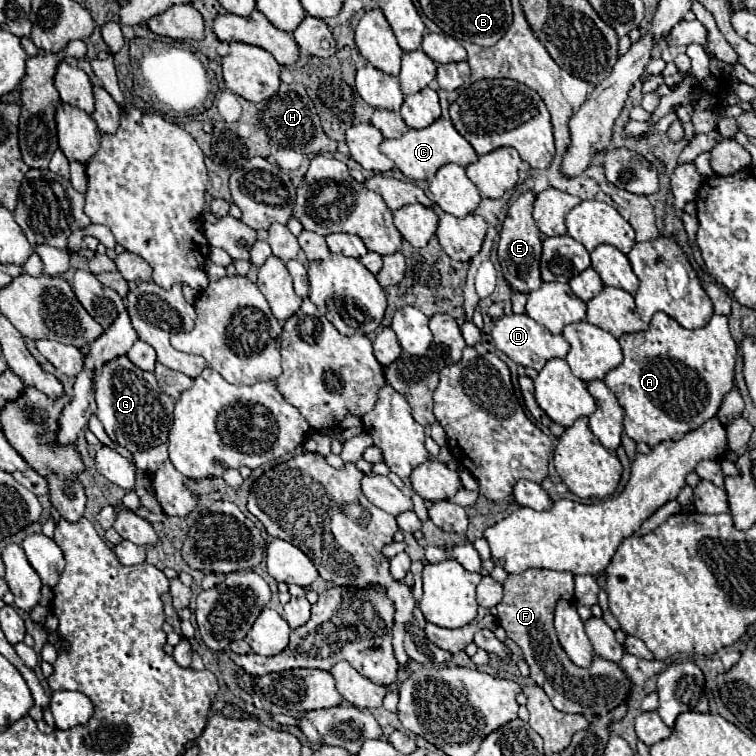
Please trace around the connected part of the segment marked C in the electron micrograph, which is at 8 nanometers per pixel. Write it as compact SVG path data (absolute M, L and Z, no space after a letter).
M437 119L435 123L431 123L425 129L409 129L407 133L403 133L399 139L383 139L383 143L379 145L379 149L395 163L395 167L413 181L427 181L435 175L435 171L439 167L443 167L445 163L457 163L461 167L467 167L469 163L477 161L477 153L475 149L455 131L453 123L449 119Z

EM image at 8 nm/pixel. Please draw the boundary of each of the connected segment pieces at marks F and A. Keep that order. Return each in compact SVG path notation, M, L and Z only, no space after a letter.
M527 569L519 575L509 575L503 583L503 599L497 605L497 623L505 629L507 637L513 639L531 669L531 681L535 681L551 699L551 703L565 713L587 713L603 715L615 709L619 701L627 699L627 675L617 663L595 657L589 669L579 669L557 641L553 627L553 615L557 601L573 601L573 575L569 571L549 569Z
M659 311L653 315L647 331L621 335L619 345L623 349L623 361L619 367L611 369L603 377L603 383L615 393L619 405L625 411L623 419L625 435L629 435L637 443L643 441L649 447L655 447L659 441L679 439L685 433L701 427L703 421L717 415L723 397L733 387L737 343L733 341L727 329L727 319L723 315L713 315L705 327L689 331L681 327L675 319Z

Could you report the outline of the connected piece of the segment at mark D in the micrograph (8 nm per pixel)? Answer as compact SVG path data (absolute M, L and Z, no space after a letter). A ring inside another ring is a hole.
M505 315L501 319L495 321L495 327L491 331L493 343L499 351L503 351L509 359L513 359L515 363L523 365L523 367L533 367L535 371L541 371L541 367L553 359L553 357L565 357L567 355L567 341L563 339L563 335L551 335L547 333L539 323L535 323L529 315Z

